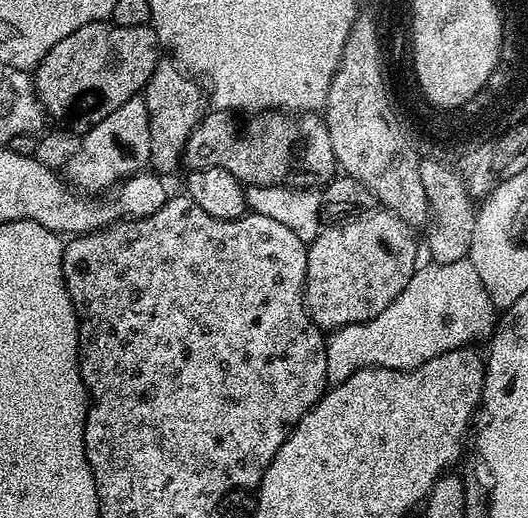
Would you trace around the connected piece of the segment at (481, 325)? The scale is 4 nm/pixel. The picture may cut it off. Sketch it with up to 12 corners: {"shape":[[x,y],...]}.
{"shape":[[470,259],[416,267],[377,318],[326,337],[327,383],[490,337]]}

